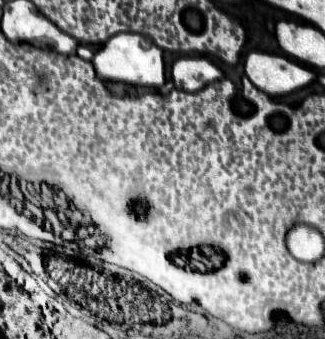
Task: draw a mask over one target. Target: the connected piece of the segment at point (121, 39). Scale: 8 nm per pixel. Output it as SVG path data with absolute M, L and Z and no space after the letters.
M120 33L108 39L100 51L96 51L94 59L94 69L100 79L110 79L110 81L122 81L130 85L142 85L142 87L162 87L166 77L164 77L164 57L162 49L148 39L146 35L140 33Z

